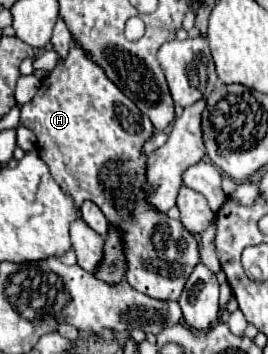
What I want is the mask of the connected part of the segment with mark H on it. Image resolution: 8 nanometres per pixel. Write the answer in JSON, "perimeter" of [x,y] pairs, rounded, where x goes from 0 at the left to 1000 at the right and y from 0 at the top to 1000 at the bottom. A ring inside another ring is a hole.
{"perimeter":[[[269,113],[254,158],[224,169],[209,192],[157,226],[134,271],[75,305],[75,356],[97,356],[134,379],[149,446],[179,463],[179,480],[216,525],[269,554],[276,582],[299,588],[306,571],[336,559],[388,599],[410,633],[433,633],[463,650],[478,802],[582,847],[664,847],[701,780],[746,740],[746,723],[739,684],[679,638],[679,627],[634,621],[619,605],[590,605],[590,593],[560,588],[545,571],[530,537],[530,514],[545,508],[545,435],[530,429],[530,407],[575,379],[575,356],[560,333],[545,333],[515,299],[463,271],[463,260],[418,226],[403,226],[388,198],[328,158],[313,136],[291,130],[284,113]]]}

